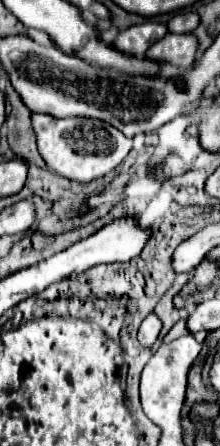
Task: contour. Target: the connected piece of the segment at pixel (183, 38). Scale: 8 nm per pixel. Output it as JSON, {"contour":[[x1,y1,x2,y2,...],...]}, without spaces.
{"contour":[[167,34,161,38,145,56,153,56,153,60,169,60,169,64,185,70,193,66,195,54,199,48,199,40,195,34]]}

